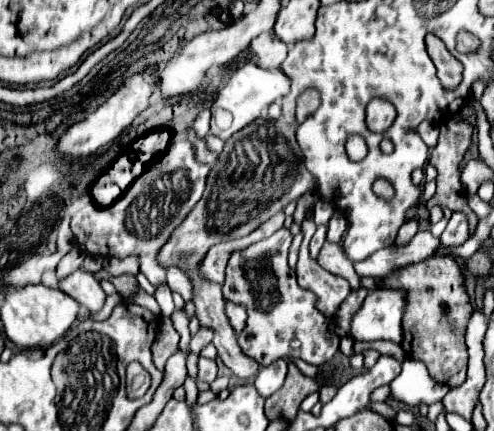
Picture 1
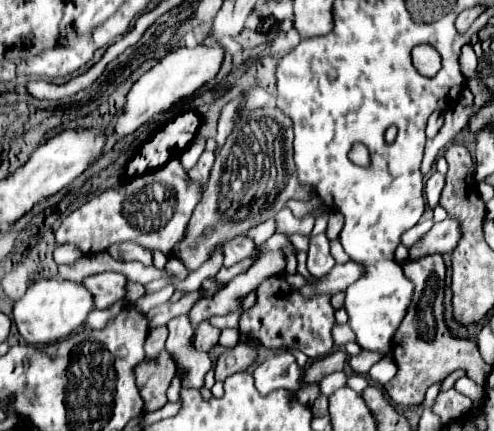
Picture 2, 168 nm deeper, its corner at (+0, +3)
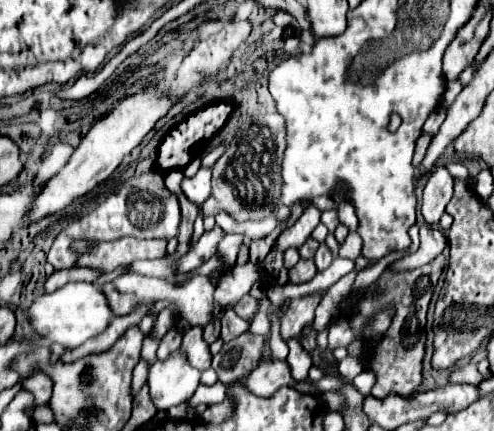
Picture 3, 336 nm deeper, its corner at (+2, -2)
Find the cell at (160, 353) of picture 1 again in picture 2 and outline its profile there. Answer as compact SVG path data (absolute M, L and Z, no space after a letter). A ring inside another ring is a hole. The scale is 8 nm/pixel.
M163 350L155 358L139 364L139 370L135 372L141 398L145 400L145 410L159 410L167 402L165 390L169 388L169 382L175 374L175 362L171 354Z

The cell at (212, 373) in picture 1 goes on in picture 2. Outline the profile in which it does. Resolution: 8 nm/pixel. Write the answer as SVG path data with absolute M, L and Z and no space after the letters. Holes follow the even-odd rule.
M187 315L177 316L167 324L169 338L167 338L167 350L175 356L175 362L179 362L185 368L183 386L187 388L203 388L205 374L213 368L213 362L207 352L199 352L190 339L194 329Z

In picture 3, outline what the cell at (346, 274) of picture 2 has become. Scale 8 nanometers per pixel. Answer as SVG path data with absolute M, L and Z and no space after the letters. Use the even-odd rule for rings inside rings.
M309 295L303 299L291 299L287 311L281 315L281 337L283 341L297 339L303 331L303 327L313 323L315 307L319 305L319 295Z

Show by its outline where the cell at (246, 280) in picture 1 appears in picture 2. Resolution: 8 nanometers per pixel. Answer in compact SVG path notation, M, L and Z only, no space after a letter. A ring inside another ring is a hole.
M279 272L277 276L265 278L257 286L257 300L249 310L241 314L239 330L251 342L263 348L271 348L271 350L295 348L307 354L309 358L317 360L333 350L331 330L335 326L335 310L329 300L331 294L315 294L311 298L303 296L285 280L285 272ZM313 332L319 332L319 342L313 340Z

